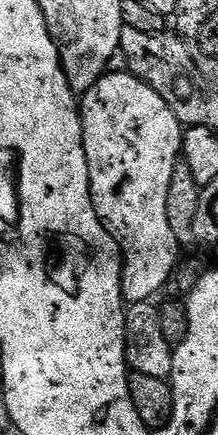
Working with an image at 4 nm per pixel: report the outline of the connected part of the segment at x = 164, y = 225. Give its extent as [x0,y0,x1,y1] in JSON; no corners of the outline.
[81,72,184,304]

